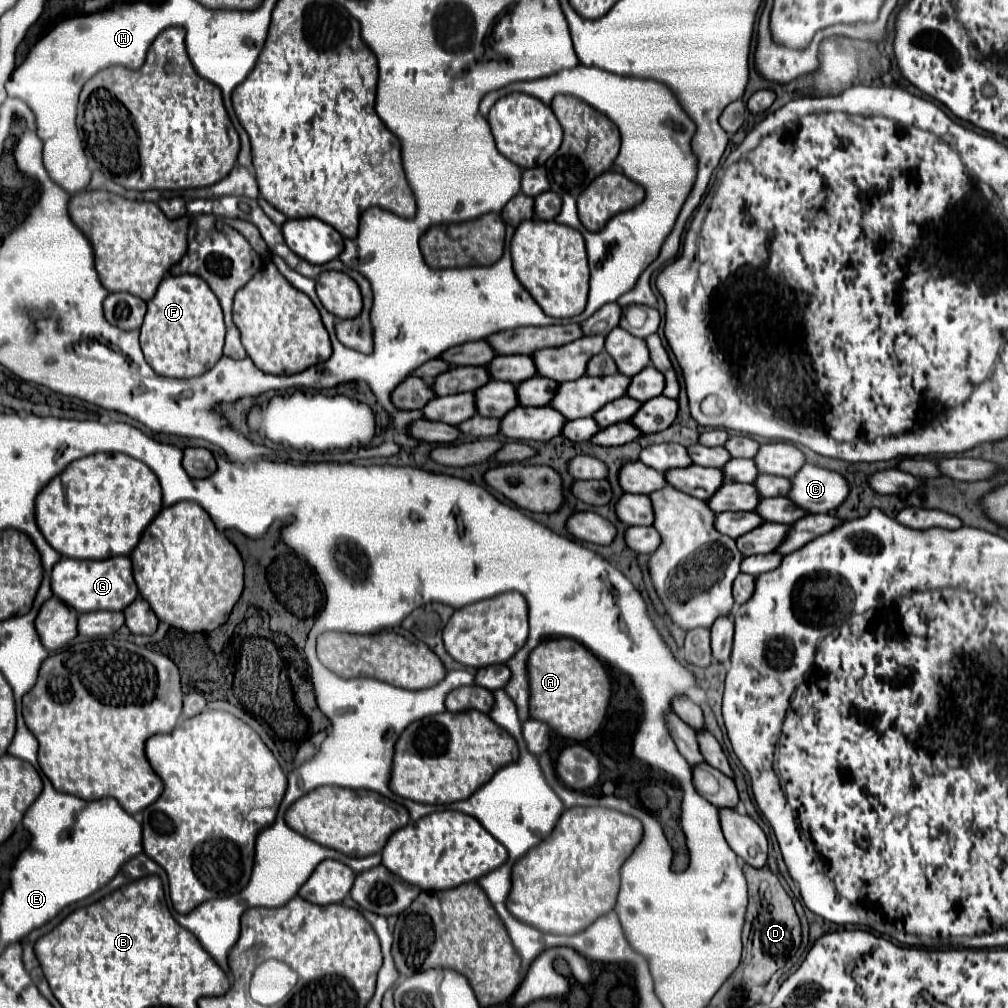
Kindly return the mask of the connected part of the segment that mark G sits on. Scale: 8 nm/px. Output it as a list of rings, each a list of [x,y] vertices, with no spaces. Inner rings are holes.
[[[125,555],[99,559],[99,561],[79,561],[63,557],[51,571],[51,591],[63,603],[73,607],[77,613],[85,611],[123,611],[137,597],[137,585],[131,573],[131,559]]]

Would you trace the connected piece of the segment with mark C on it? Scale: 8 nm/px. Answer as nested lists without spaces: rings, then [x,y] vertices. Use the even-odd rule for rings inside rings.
[[[805,463],[791,479],[787,497],[805,513],[829,513],[845,501],[847,493],[849,485],[839,473]]]

